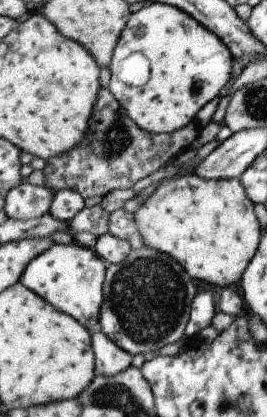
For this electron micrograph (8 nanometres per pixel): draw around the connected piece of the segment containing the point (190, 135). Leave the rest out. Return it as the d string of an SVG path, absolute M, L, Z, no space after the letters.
M103 87L98 90L96 101L93 103L91 118L89 119L88 133L83 140L71 150L63 154L45 159L43 166L44 186L48 189L58 191L59 189L71 189L77 191L82 198L89 196L103 197L111 190L130 188L141 178L149 176L157 168L164 167L178 152L189 148L190 144L197 138L199 125L195 120L188 122L185 126L168 133L150 133L142 131L120 107L113 95Z

